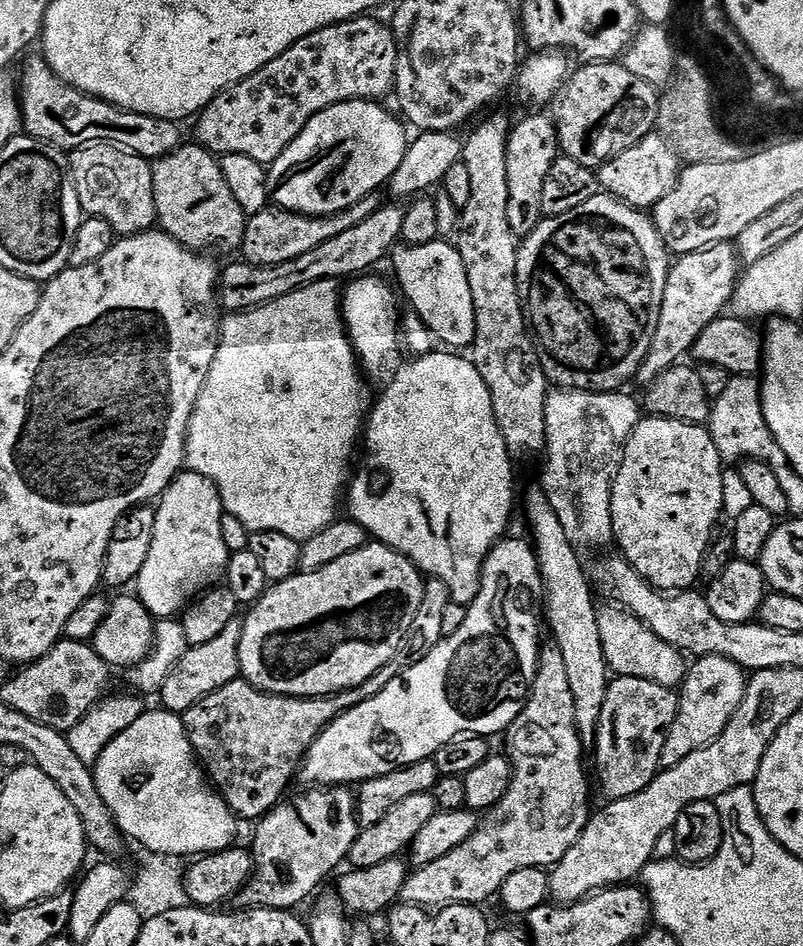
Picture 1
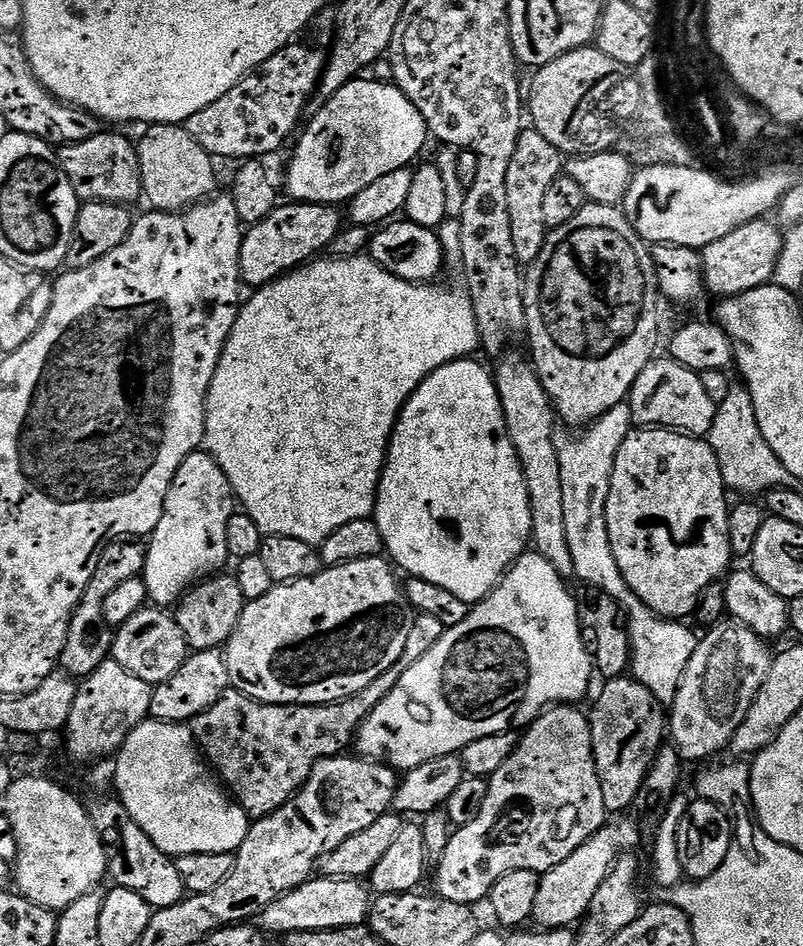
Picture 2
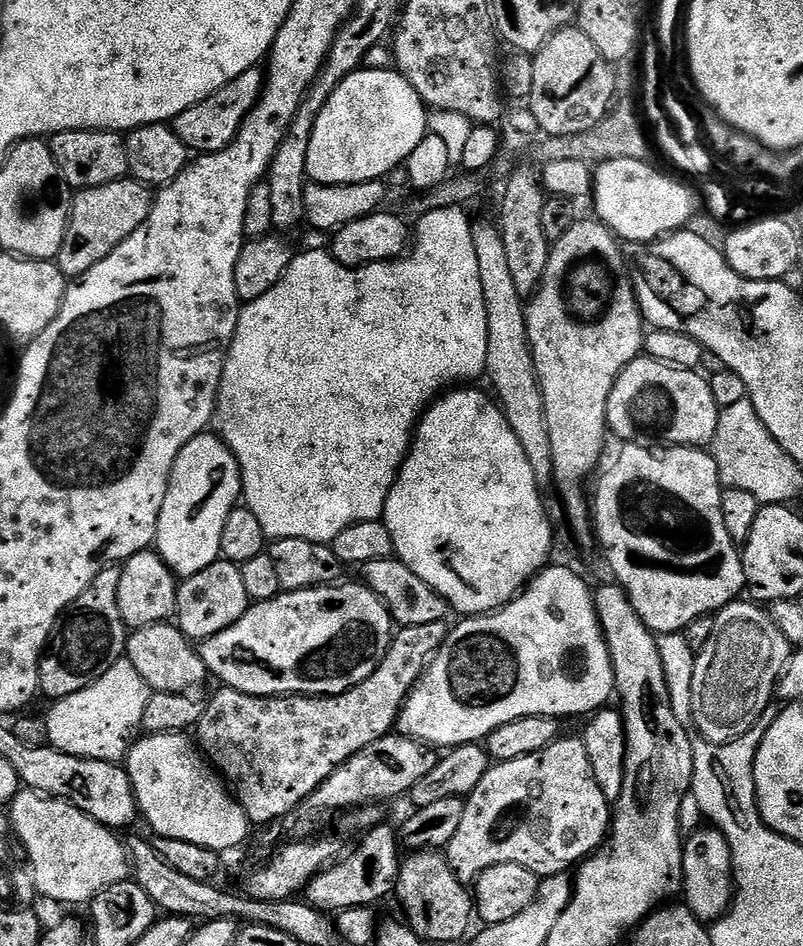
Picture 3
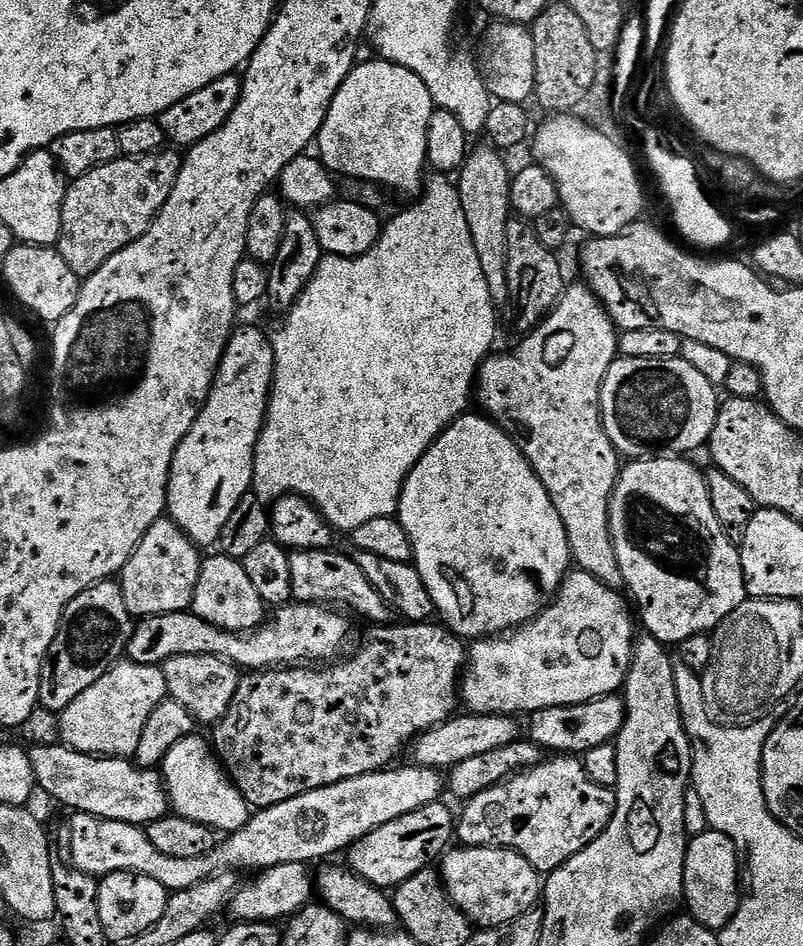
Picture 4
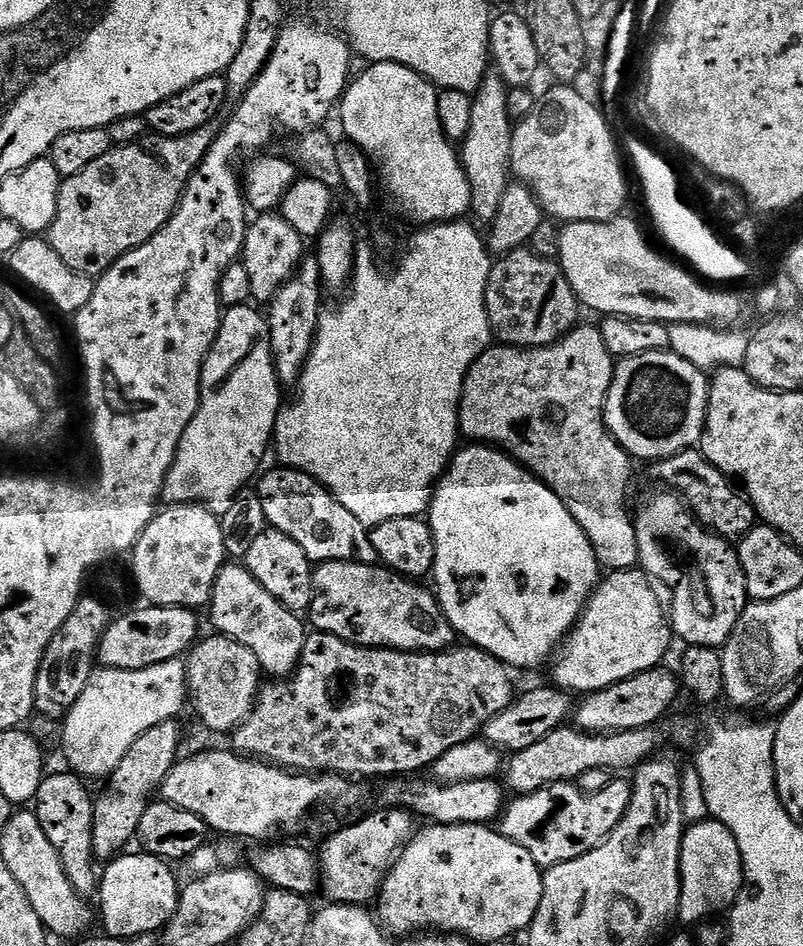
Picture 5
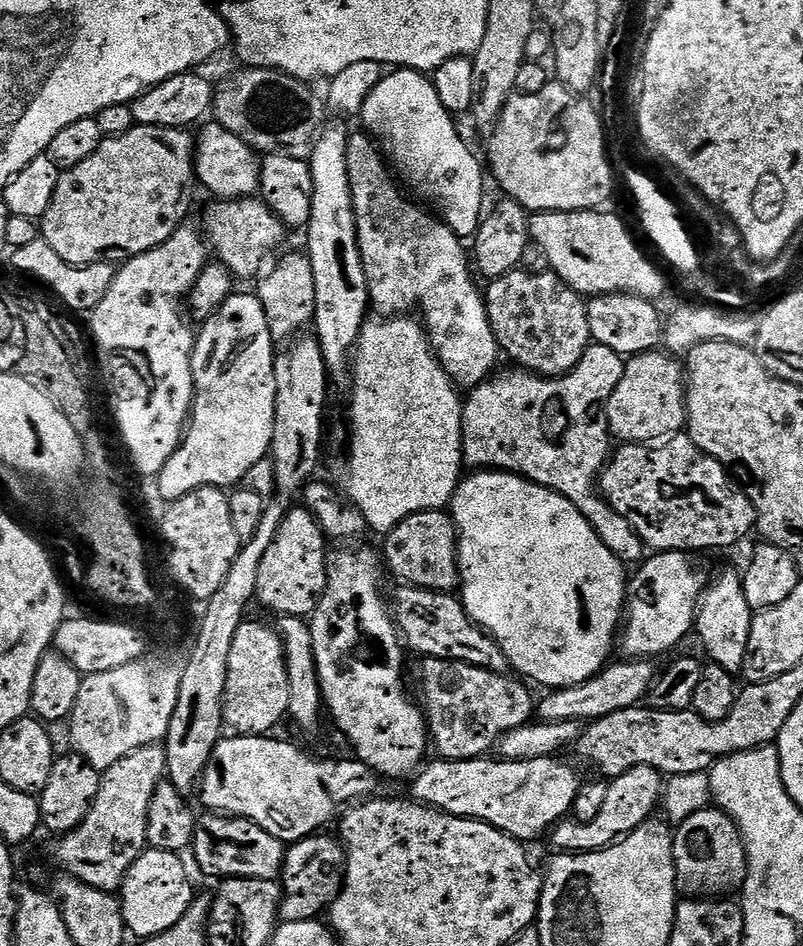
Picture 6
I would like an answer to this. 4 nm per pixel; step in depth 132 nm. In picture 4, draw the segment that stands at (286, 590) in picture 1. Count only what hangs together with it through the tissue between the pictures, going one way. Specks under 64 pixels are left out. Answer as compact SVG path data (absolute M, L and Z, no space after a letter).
M286 604L275 609L270 619L260 627L250 632L223 632L218 626L210 626L202 618L191 612L171 612L165 616L143 617L133 627L132 637L128 643L127 659L135 664L155 664L162 666L170 658L182 654L202 654L203 656L217 656L228 664L236 665L240 670L279 670L289 666L308 666L313 662L332 662L345 655L344 647L348 644L348 635L352 628L348 625L347 615L339 616L332 612L331 607L321 604Z

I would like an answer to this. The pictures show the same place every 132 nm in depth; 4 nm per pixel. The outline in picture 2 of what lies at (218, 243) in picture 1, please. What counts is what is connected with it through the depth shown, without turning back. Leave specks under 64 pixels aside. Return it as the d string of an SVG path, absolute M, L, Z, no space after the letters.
M153 124L147 129L148 132L136 144L136 153L138 154L138 170L142 178L142 196L146 201L148 199L147 207L157 212L178 212L183 213L185 210L192 207L194 204L199 204L211 197L217 191L216 188L216 168L214 165L214 158L206 150L202 150L202 146L198 146L198 142L194 142L194 138L190 138L190 134L181 125L178 124Z

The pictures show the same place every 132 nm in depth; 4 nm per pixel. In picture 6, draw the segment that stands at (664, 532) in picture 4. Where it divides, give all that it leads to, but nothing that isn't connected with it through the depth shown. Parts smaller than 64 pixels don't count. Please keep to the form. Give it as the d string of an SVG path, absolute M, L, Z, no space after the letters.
M728 568L713 584L711 581L705 587L696 610L694 632L695 635L700 635L700 644L711 663L731 674L739 673L743 669L753 615L754 608L749 601L741 573L739 576L734 569Z

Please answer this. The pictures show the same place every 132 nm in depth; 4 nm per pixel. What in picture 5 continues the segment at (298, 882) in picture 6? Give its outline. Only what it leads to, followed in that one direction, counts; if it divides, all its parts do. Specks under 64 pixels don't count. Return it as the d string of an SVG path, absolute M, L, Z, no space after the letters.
M387 806L381 807L379 809L381 812L372 812L369 816L364 816L361 820L356 820L353 824L348 824L345 828L340 828L324 845L321 846L320 852L316 856L316 874L318 877L318 892L319 895L324 895L323 898L329 904L358 904L361 906L368 906L377 899L380 885L384 883L384 877L388 875L388 871L392 868L392 863L395 862L396 857L400 855L400 852L408 845L408 841L412 839L414 833L417 831L418 824L414 819L413 813L411 811L402 808L390 808Z

